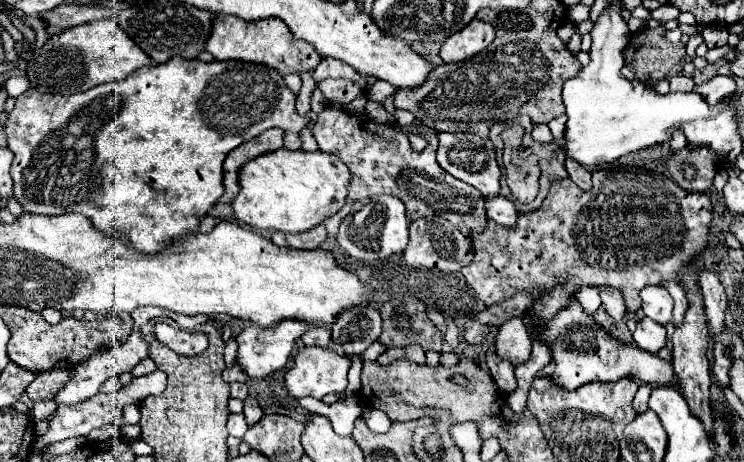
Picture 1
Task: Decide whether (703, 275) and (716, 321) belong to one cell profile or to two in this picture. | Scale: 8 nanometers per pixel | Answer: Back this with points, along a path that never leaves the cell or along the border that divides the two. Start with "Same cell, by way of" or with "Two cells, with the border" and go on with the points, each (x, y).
Same cell, by way of (709, 298)

